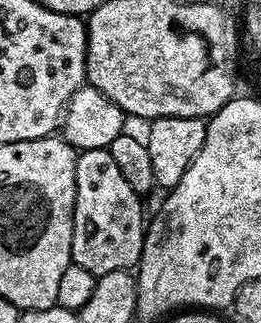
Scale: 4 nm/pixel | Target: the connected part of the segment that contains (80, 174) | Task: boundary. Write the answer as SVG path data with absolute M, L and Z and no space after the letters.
M106 148L79 151L76 156L73 263L97 276L139 267L146 233L146 217L140 202L141 195L130 188L126 176L122 176L118 164L114 164L114 156L110 156Z

